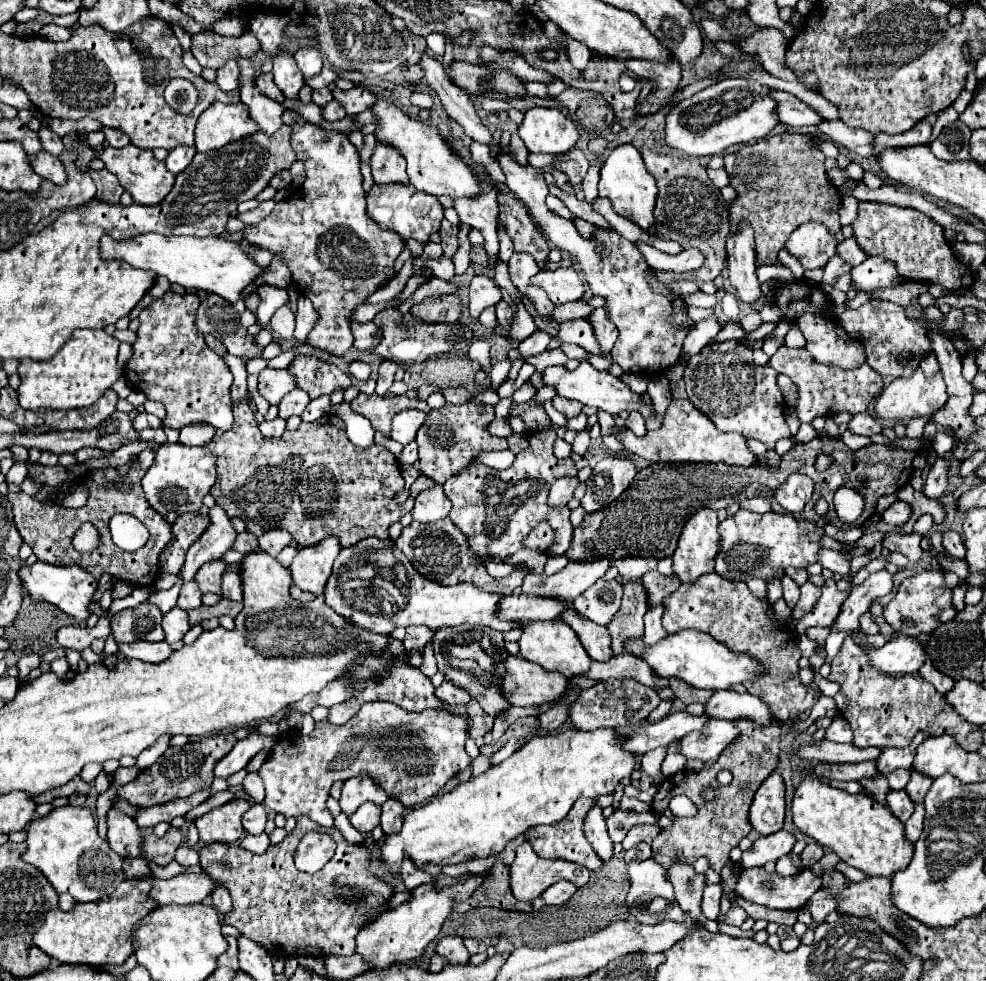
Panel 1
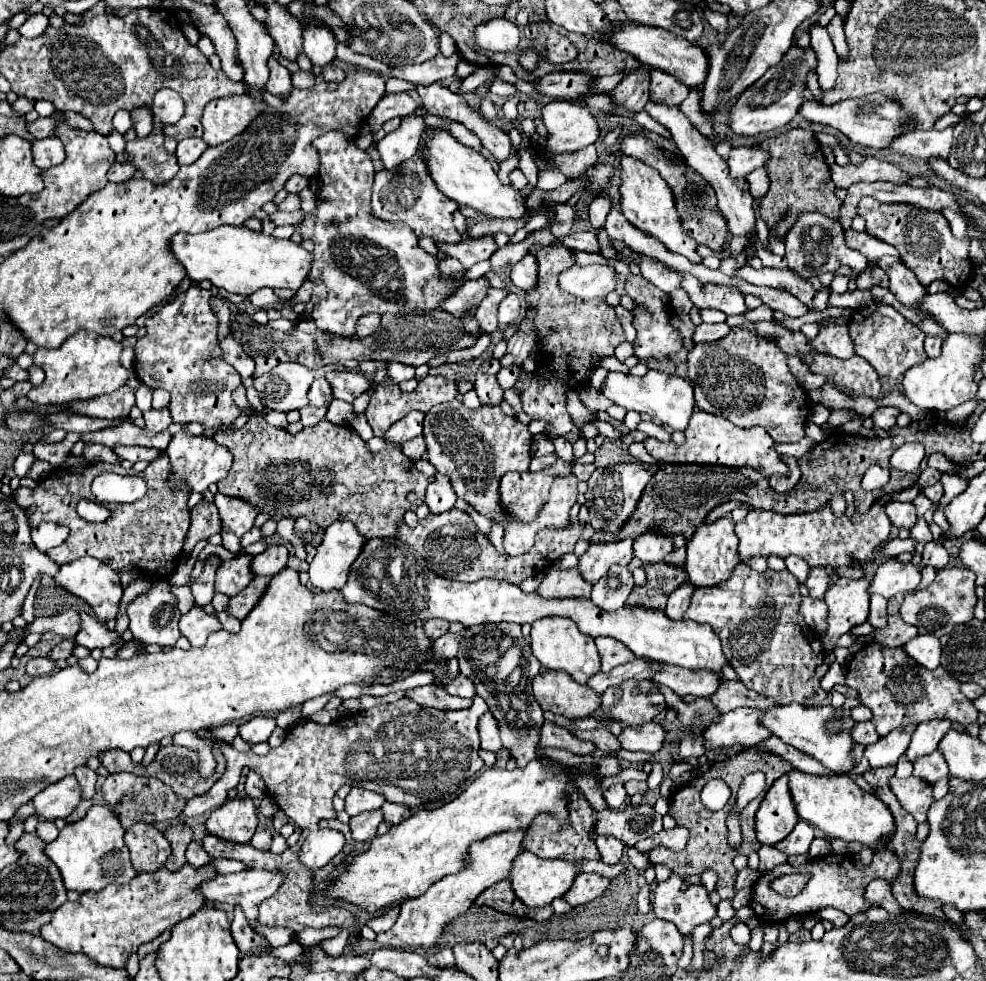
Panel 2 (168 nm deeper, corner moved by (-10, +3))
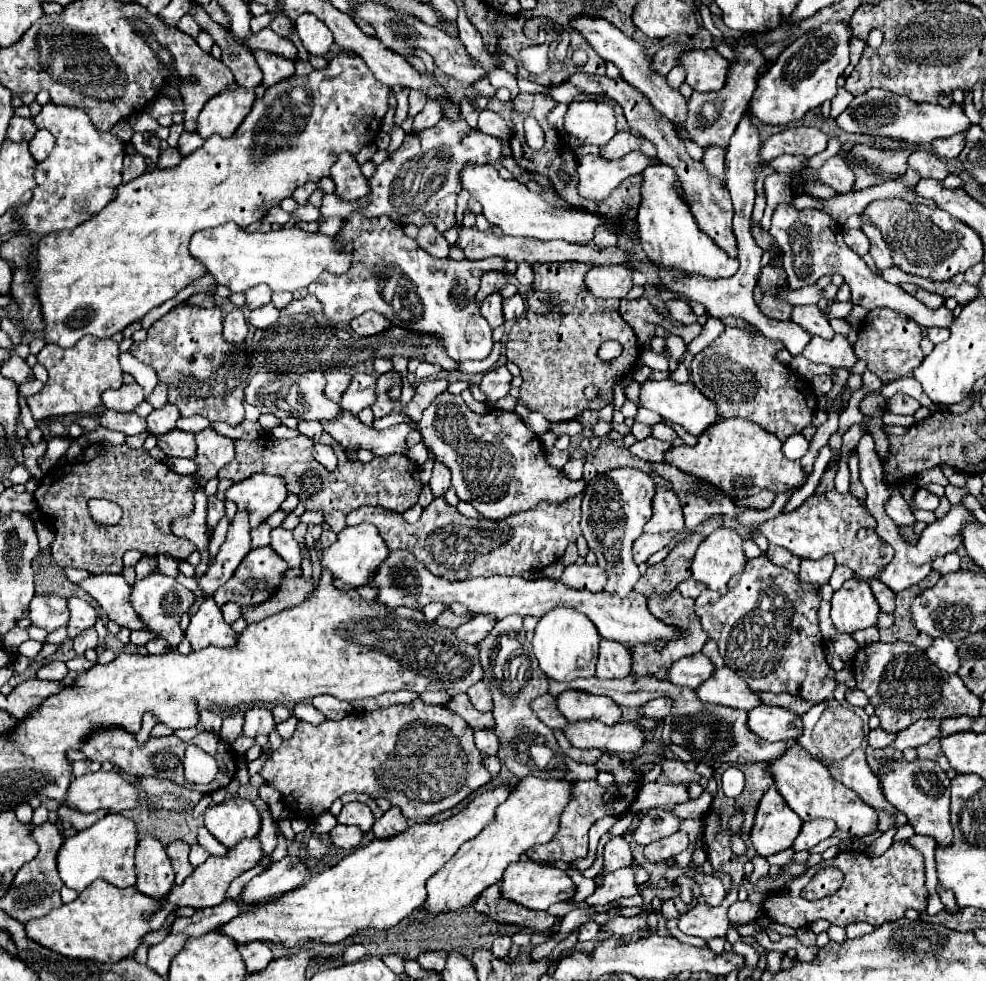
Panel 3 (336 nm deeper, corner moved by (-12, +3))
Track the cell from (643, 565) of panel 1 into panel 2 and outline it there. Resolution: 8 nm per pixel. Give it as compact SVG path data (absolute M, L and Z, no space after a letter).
M646 532L634 540L634 558L640 558L642 564L656 564L662 562L666 554L674 550L672 540L668 536Z

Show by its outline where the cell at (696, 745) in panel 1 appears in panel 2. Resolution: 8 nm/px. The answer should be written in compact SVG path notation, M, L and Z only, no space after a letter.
M738 708L726 714L720 714L716 722L712 722L704 732L704 748L706 756L714 758L716 750L742 746L750 748L760 744L770 736L770 732L760 724L762 712L752 708Z

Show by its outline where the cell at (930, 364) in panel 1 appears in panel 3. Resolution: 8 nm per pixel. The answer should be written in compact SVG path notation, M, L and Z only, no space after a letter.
M926 328L926 332L928 332L928 338L930 338L930 342L932 342L932 344L946 342L946 340L948 340L948 336L950 336L948 328Z

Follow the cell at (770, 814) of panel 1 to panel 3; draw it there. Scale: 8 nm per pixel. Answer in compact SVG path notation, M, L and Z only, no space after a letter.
M770 786L758 804L756 820L750 832L750 840L756 852L768 858L772 854L792 848L800 828L802 820L784 802L784 798L776 792L776 788Z

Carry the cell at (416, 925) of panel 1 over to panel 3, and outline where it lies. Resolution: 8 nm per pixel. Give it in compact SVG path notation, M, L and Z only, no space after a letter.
M536 776L522 778L508 794L508 800L496 808L494 820L470 842L462 844L452 860L438 870L426 884L428 900L426 910L430 914L462 910L470 906L474 896L492 884L500 884L508 864L518 862L520 856L534 844L546 844L556 836L560 828L560 816L566 804L572 800L572 782L542 780Z

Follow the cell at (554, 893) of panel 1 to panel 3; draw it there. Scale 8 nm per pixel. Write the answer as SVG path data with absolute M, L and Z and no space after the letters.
M626 866L616 872L604 872L602 884L596 888L592 896L586 898L586 904L590 906L604 905L618 898L628 898L638 894L638 884L634 880L634 868Z

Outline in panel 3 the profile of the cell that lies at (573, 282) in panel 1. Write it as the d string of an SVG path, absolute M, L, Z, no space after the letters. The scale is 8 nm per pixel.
M594 266L586 276L588 290L598 298L624 298L632 282L632 270L624 266Z

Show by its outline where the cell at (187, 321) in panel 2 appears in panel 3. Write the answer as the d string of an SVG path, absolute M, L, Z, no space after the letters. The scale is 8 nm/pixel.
M176 306L148 330L144 342L134 342L130 352L152 366L158 380L168 386L168 402L176 404L182 416L202 414L210 422L244 422L244 384L248 384L250 364L244 346L234 346L222 336L220 308Z

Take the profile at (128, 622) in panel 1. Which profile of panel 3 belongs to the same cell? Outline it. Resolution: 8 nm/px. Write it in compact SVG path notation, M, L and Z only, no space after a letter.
M152 572L150 576L138 580L132 588L132 596L130 596L130 602L132 606L136 608L136 612L140 614L140 618L148 624L148 630L154 630L154 632L160 632L162 638L166 638L174 648L180 644L180 640L184 638L184 632L178 628L178 622L180 622L180 616L184 612L188 612L188 608L192 606L194 602L194 594L184 588L182 584L178 584L176 578L170 578L170 576L164 576L160 572Z

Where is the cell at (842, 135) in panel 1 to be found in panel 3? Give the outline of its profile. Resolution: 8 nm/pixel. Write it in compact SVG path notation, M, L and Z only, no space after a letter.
M964 134L950 136L950 138L944 138L944 140L934 140L932 146L936 150L936 156L950 160L950 158L956 158L962 152L962 148L966 146L966 138L964 138Z

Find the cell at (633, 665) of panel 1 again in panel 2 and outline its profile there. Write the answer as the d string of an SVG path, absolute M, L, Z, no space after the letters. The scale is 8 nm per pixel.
M662 664L660 670L654 672L652 680L656 684L668 686L680 698L692 696L710 696L716 692L722 676L710 676L710 672L686 672L686 668L674 668L670 664Z

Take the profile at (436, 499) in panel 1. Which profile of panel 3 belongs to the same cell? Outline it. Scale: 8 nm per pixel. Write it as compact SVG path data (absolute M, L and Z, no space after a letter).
M436 462L434 470L432 470L432 478L428 484L430 484L434 496L444 496L444 492L450 488L450 470L444 464Z

